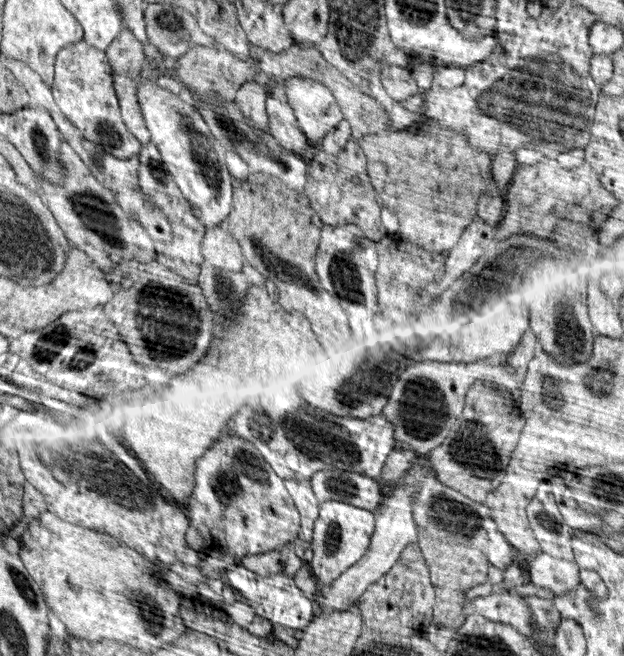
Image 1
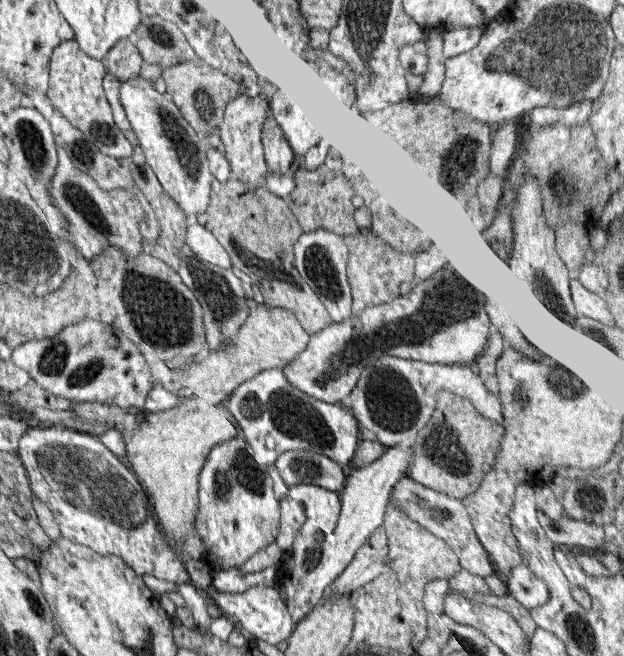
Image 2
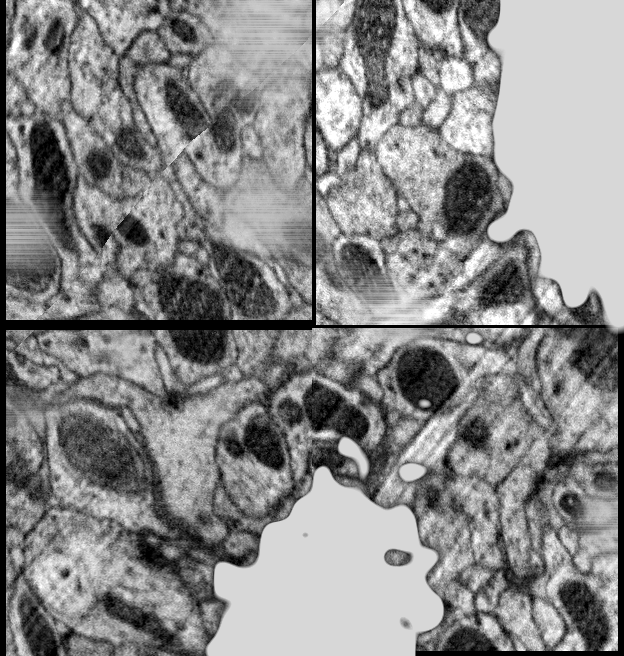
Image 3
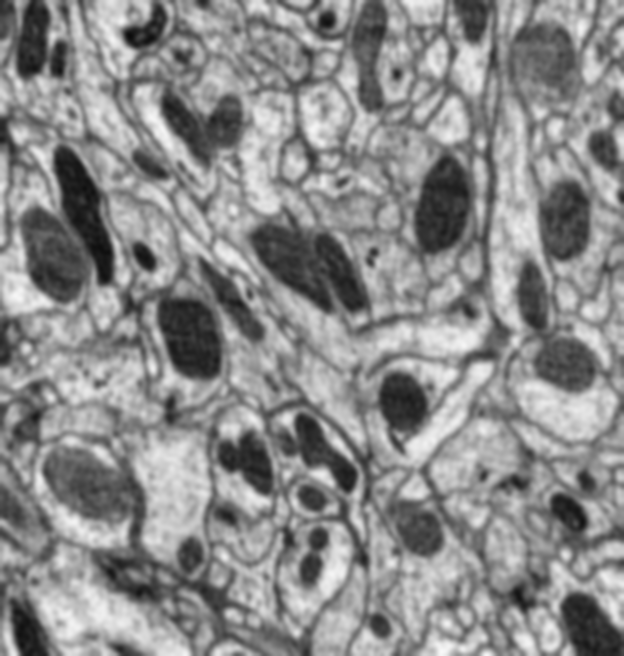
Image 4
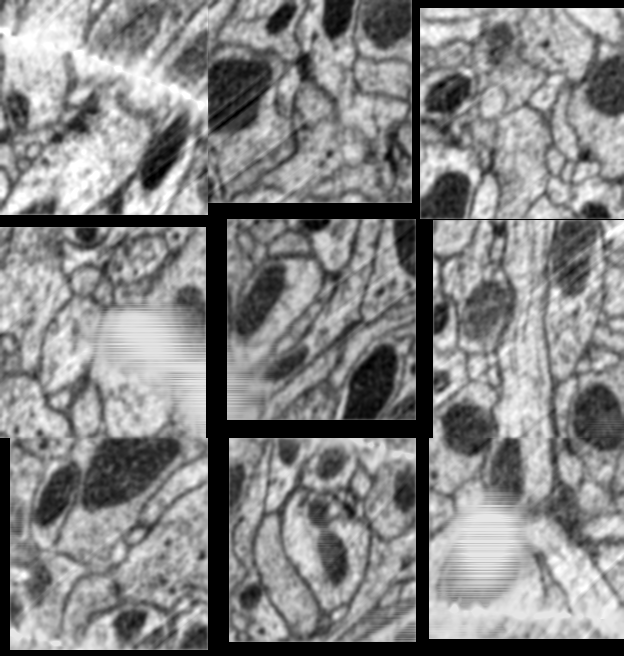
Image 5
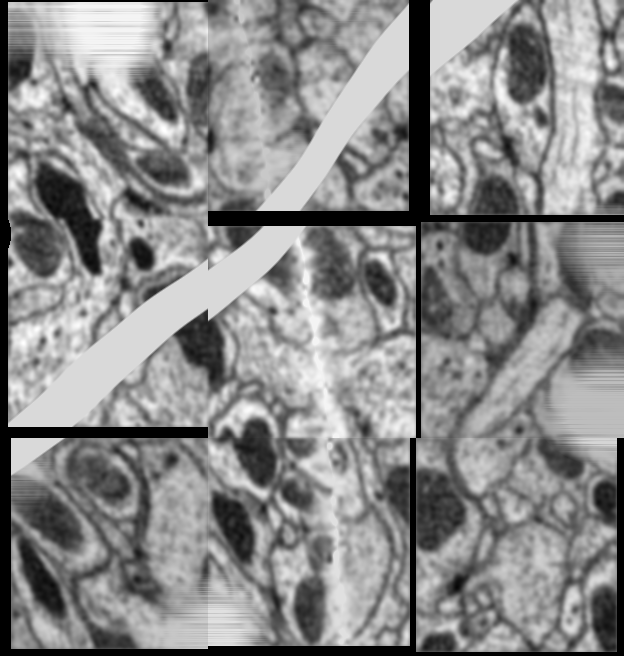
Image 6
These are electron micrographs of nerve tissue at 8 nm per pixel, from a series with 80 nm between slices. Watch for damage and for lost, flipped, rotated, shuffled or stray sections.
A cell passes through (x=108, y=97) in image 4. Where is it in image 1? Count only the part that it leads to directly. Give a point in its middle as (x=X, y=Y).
(x=84, y=89)

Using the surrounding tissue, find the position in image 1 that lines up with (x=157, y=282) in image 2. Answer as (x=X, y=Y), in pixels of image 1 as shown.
(x=174, y=296)

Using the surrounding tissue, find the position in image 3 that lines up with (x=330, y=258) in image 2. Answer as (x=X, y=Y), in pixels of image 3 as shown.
(x=369, y=259)

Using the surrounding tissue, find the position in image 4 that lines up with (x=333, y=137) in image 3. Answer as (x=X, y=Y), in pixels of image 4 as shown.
(x=314, y=138)

